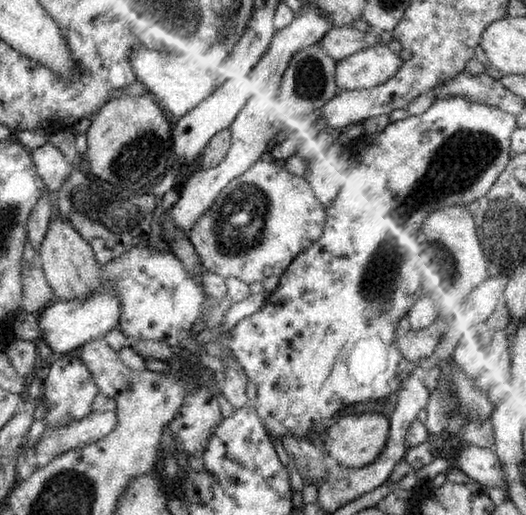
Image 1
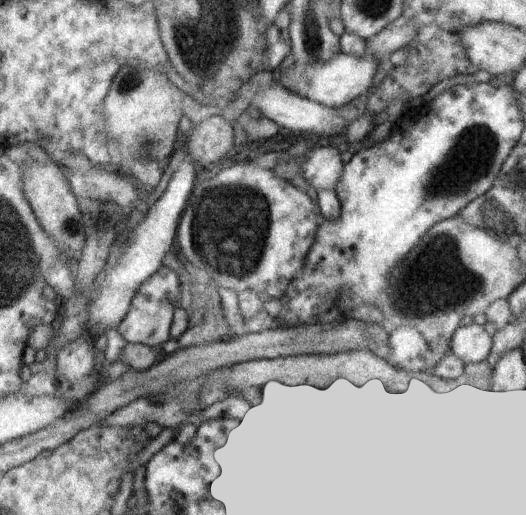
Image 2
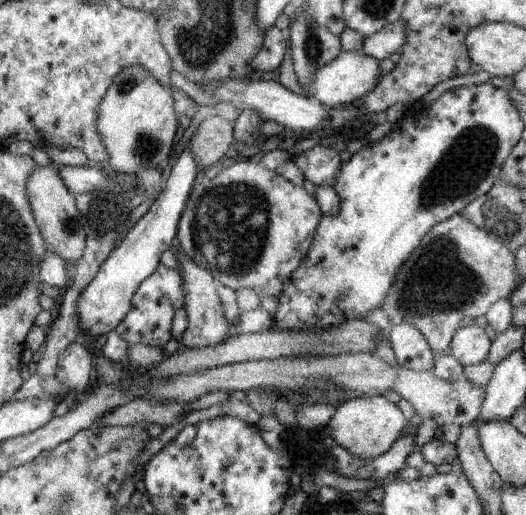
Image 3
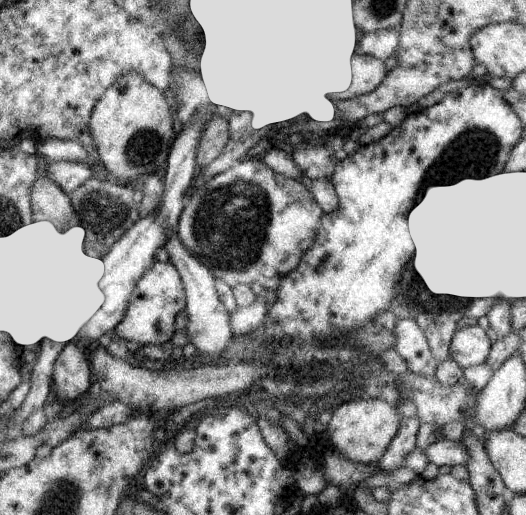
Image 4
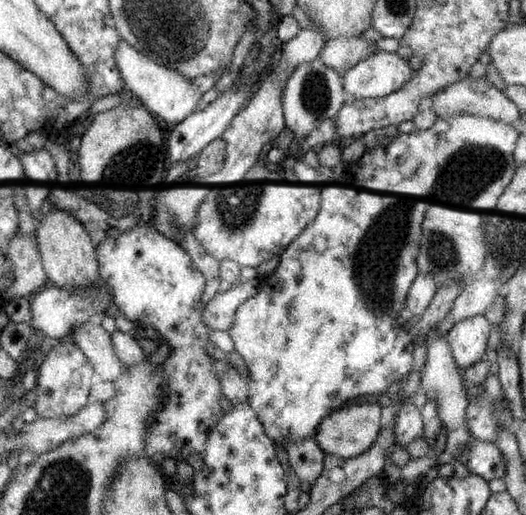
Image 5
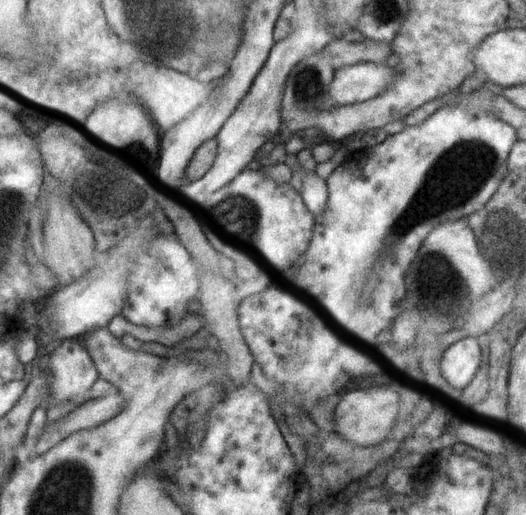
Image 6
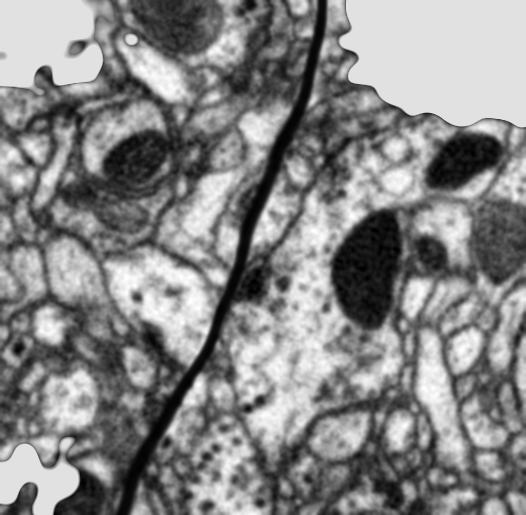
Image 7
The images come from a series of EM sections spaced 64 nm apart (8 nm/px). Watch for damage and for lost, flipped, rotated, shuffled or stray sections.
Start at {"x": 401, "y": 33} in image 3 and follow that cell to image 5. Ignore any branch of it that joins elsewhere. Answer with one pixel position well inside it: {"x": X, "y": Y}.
{"x": 342, "y": 54}

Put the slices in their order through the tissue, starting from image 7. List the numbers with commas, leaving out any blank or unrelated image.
7, 5, 1, 6, 4, 3, 2

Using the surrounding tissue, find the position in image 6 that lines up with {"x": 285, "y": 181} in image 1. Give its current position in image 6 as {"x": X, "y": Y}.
{"x": 273, "y": 189}

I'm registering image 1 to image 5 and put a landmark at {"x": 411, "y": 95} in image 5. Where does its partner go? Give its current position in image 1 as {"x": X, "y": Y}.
{"x": 406, "y": 85}

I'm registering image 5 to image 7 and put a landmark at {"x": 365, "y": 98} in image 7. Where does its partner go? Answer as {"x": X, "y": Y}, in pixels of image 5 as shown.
{"x": 377, "y": 108}

